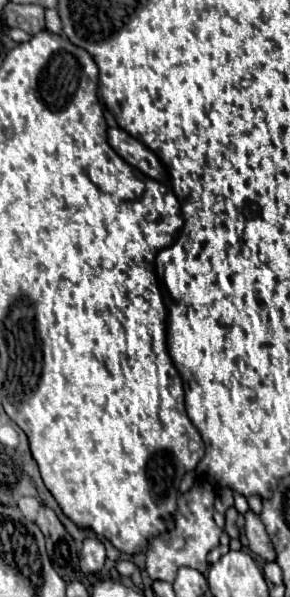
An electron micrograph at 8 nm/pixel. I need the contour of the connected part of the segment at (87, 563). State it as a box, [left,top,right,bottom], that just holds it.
[79,539,105,573]

